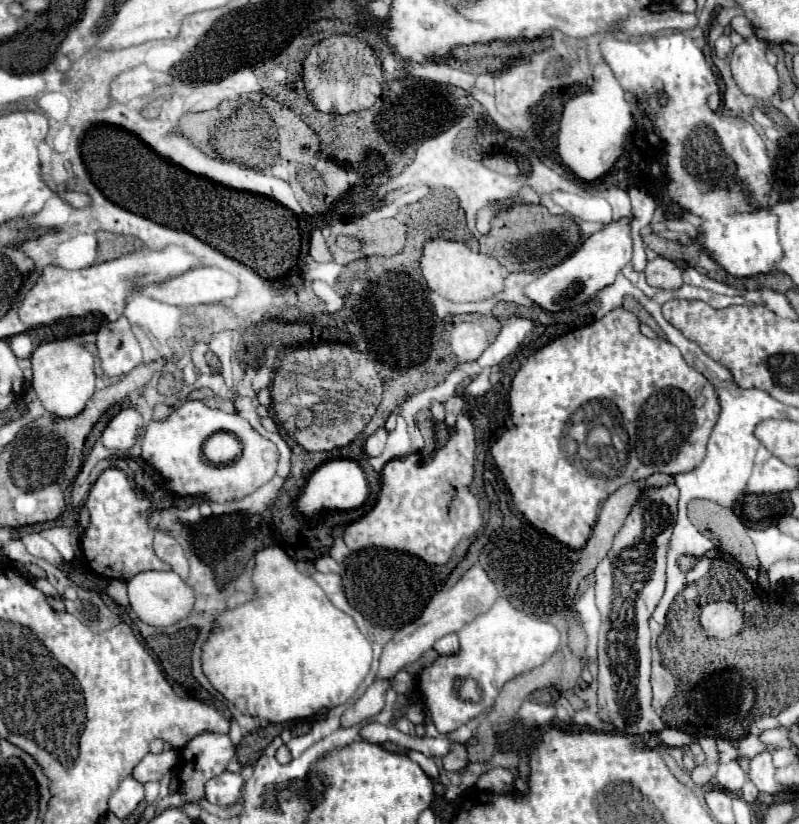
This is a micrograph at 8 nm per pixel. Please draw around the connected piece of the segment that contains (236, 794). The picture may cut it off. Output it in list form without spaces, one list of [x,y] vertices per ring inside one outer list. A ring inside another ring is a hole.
[[[224,771],[206,785],[206,799],[220,807],[232,807],[244,801],[244,777],[240,773]]]

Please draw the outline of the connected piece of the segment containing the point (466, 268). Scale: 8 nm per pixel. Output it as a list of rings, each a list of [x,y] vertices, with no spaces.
[[[432,237],[424,243],[420,269],[428,287],[454,303],[484,301],[492,297],[494,293],[502,291],[504,277],[506,277],[506,269],[494,257],[474,253],[468,249],[464,241],[454,241],[454,239],[444,239],[444,237]]]

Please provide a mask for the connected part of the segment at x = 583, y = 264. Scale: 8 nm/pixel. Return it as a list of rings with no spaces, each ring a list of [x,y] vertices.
[[[622,217],[618,221],[608,223],[598,233],[590,235],[578,251],[574,251],[566,261],[546,271],[542,277],[532,281],[526,287],[526,297],[532,299],[546,311],[562,311],[576,309],[588,299],[592,299],[602,287],[610,285],[618,271],[632,259],[632,235],[630,235],[632,217]]]

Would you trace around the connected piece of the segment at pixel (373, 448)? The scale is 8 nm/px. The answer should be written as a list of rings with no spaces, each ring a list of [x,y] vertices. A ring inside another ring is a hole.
[[[386,427],[378,429],[374,435],[370,435],[370,437],[366,439],[366,443],[364,443],[364,449],[366,449],[368,453],[372,453],[374,457],[376,457],[376,455],[380,455],[380,453],[382,453],[382,449],[384,449],[386,437],[388,437],[388,429],[386,429]]]

